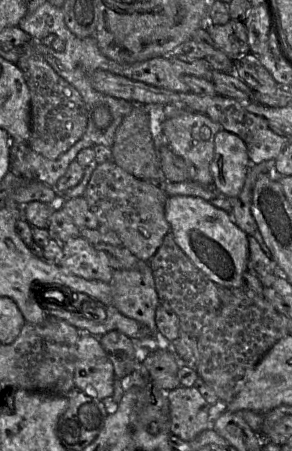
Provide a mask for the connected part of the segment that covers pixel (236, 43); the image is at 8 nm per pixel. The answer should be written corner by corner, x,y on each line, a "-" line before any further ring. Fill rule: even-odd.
231,19
224,25
207,23
206,29
217,47
232,61
250,53
247,29
244,23

